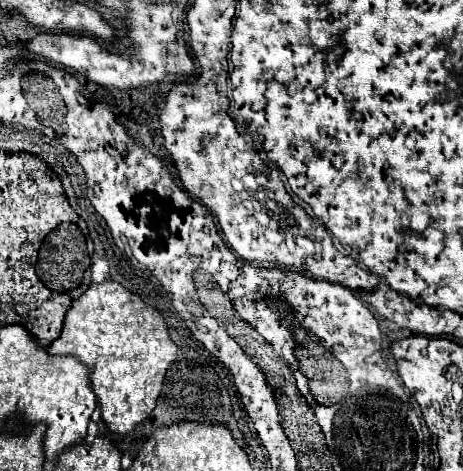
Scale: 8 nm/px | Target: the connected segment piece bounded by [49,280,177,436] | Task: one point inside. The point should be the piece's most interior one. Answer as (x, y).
(124, 342)

